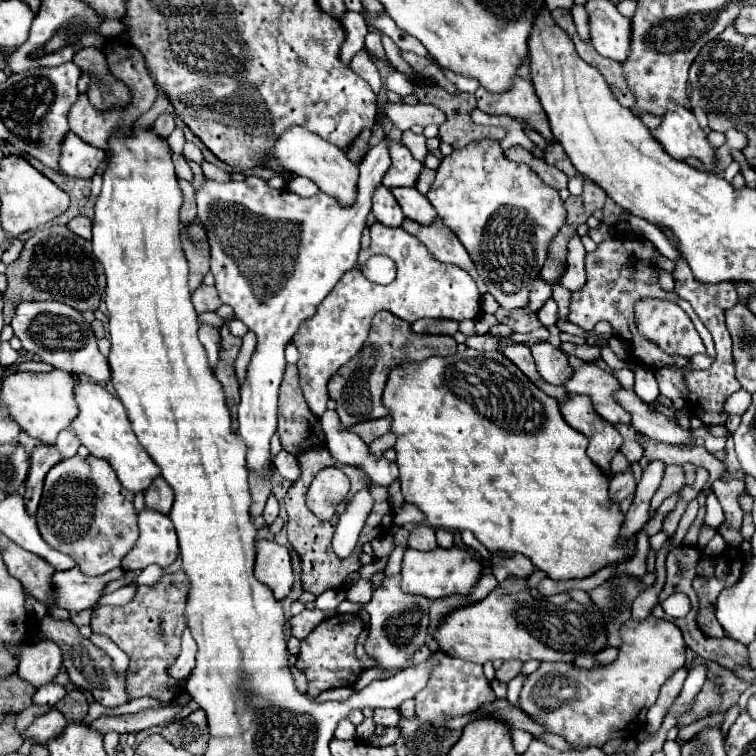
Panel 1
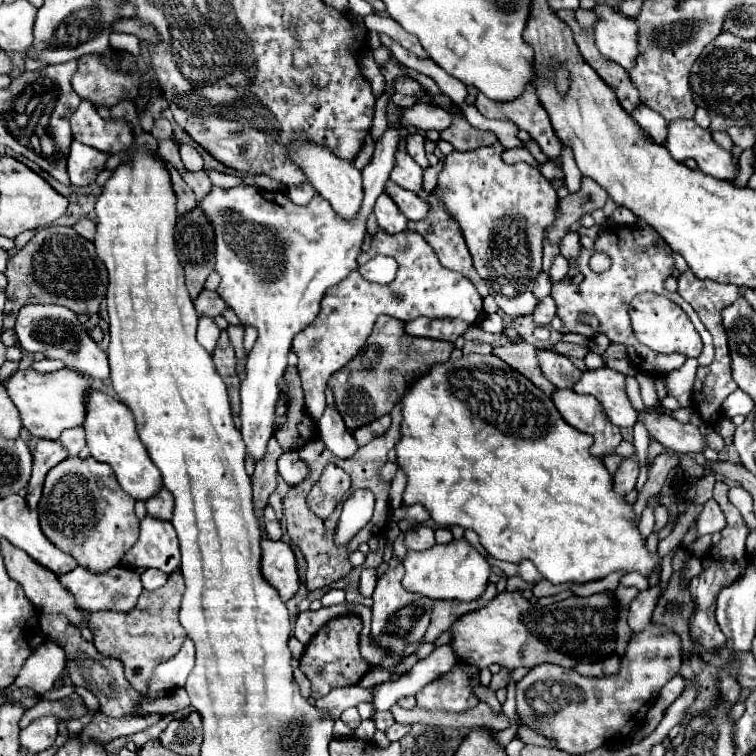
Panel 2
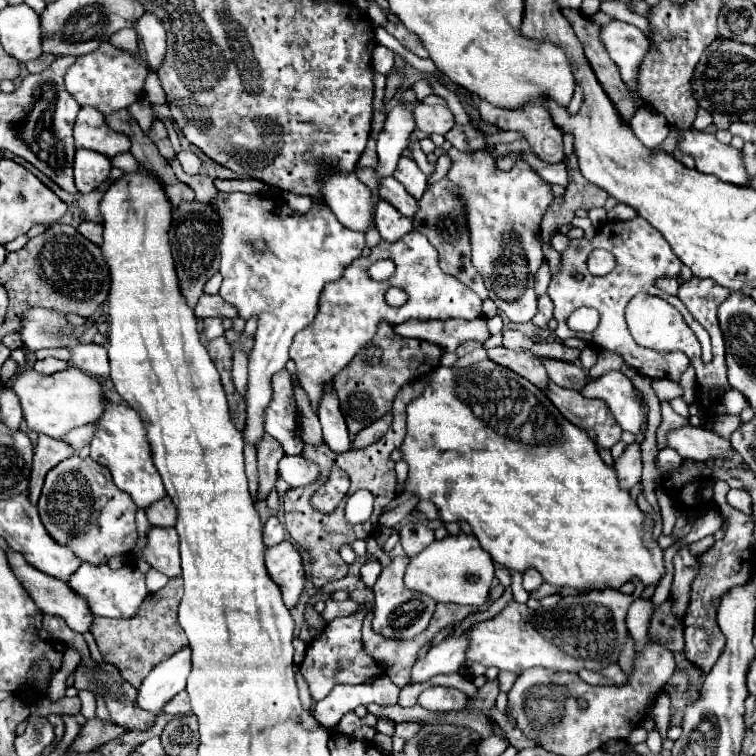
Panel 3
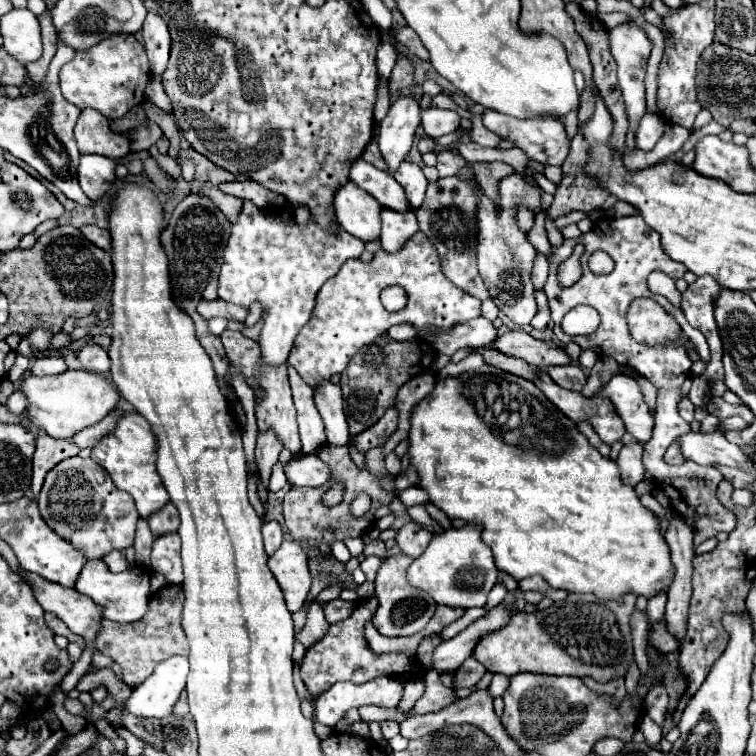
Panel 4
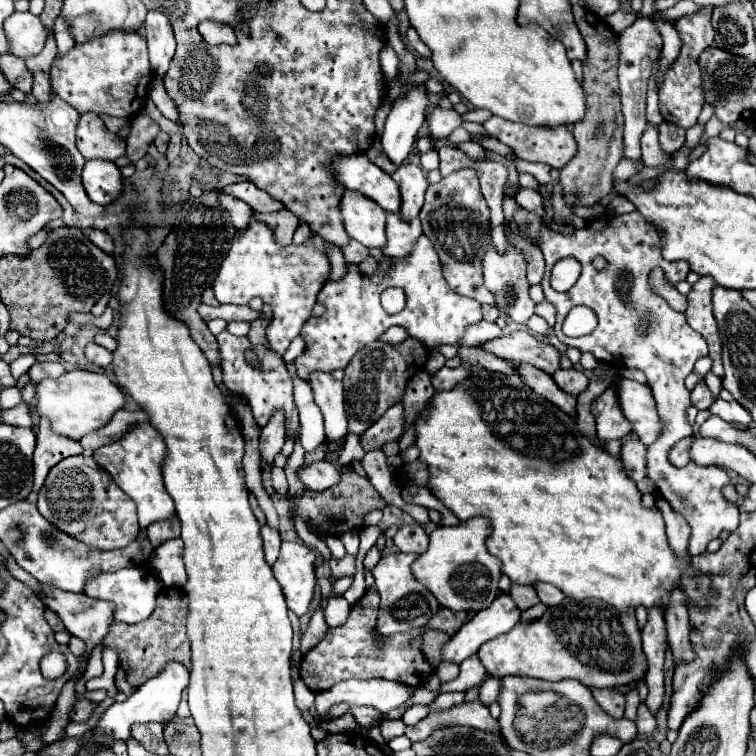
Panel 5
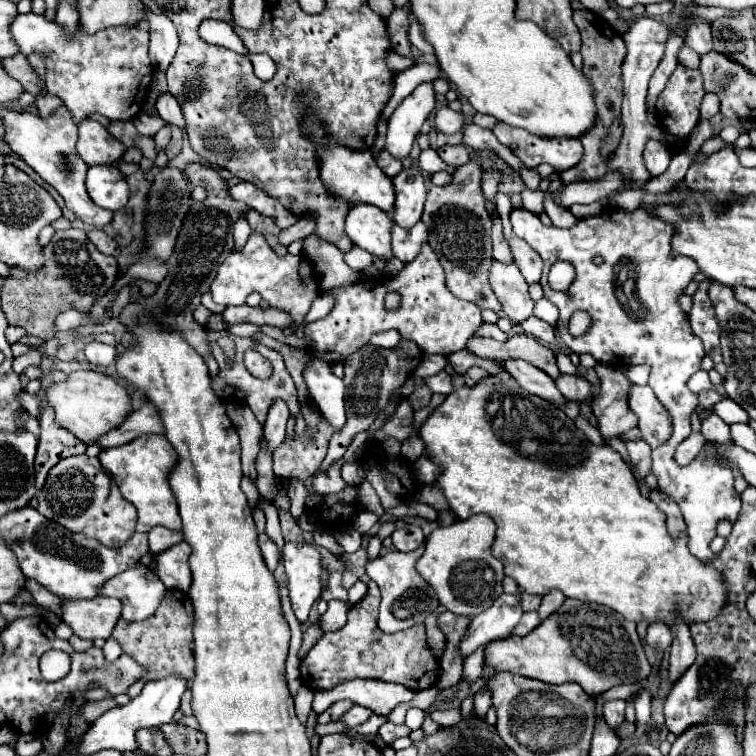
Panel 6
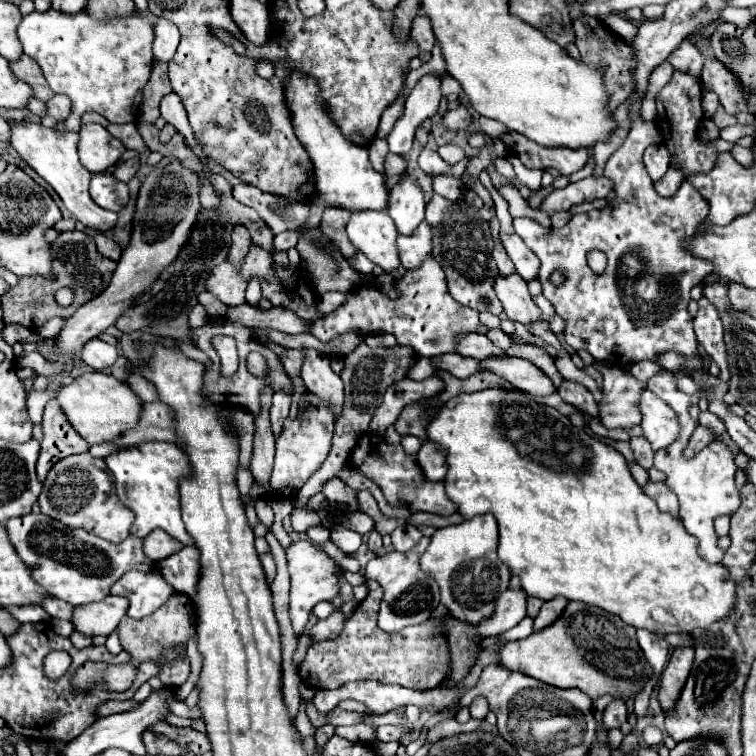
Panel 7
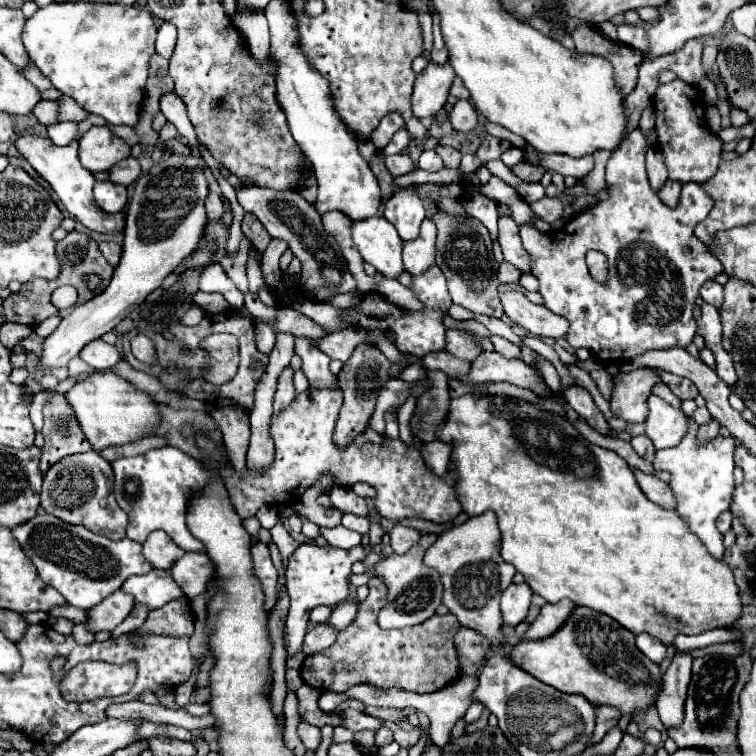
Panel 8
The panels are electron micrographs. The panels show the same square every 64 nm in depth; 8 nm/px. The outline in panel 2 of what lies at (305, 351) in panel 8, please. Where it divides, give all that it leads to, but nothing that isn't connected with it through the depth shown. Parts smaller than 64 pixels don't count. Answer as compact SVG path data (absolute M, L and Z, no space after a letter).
M326 406L322 418L318 420L318 430L320 430L320 440L336 456L348 458L350 454L354 454L358 450L356 440L354 440L352 432L346 430L336 406Z

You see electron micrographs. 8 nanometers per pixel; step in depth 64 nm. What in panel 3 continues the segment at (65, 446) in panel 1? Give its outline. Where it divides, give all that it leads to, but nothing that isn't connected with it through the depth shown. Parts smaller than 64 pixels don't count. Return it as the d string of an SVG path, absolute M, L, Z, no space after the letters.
M88 424L88 426L82 426L78 430L72 430L70 434L66 434L66 442L70 442L70 446L74 446L74 450L80 450L84 446L88 446L92 442L92 436L96 432L96 426L94 424Z

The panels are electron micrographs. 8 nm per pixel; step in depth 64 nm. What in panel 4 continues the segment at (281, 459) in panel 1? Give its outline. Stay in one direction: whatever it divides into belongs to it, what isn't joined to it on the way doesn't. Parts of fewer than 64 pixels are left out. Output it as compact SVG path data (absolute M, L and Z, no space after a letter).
M300 456L292 458L286 466L286 476L292 486L310 486L320 488L330 480L330 468L316 456Z

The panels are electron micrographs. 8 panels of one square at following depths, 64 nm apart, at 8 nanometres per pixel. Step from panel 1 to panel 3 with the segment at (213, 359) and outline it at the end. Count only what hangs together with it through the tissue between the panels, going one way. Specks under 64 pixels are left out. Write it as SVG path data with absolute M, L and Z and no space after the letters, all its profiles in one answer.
M206 318L204 320L204 336L200 336L200 340L206 344L206 338L218 338L224 334L224 326L222 326L222 320L220 318Z

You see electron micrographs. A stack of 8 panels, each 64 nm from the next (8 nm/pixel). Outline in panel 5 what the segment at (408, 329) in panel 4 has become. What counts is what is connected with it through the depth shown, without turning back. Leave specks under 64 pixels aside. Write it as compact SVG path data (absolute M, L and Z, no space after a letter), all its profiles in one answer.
M394 326L394 328L386 330L382 336L378 336L378 340L386 342L386 344L398 344L398 342L402 342L402 340L406 340L406 338L408 338L408 334L406 334L406 330L402 330L400 326Z

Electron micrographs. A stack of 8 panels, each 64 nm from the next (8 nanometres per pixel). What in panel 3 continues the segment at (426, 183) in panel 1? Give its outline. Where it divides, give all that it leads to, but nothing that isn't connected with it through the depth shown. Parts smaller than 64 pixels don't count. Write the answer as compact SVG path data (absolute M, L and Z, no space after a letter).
M448 154L438 156L438 162L436 162L436 174L428 178L428 184L434 184L434 182L438 182L438 180L446 178L446 174L448 174L450 166L452 166L452 160L450 160L450 156L448 156Z

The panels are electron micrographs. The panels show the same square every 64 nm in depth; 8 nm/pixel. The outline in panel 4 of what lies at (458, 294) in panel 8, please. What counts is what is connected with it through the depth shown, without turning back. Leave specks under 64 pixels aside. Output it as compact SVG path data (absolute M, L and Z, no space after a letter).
M458 176L450 178L440 178L434 184L436 196L428 196L424 204L418 208L416 218L420 224L420 230L428 236L428 240L438 248L438 256L442 262L442 272L444 276L454 282L460 290L476 296L478 300L488 300L490 294L478 274L476 268L476 244L478 244L478 194L476 194L476 184L474 182L464 182Z

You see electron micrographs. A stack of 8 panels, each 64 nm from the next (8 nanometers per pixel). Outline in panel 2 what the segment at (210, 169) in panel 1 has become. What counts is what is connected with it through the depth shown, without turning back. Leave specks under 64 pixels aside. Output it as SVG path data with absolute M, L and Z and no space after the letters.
M210 170L208 172L208 176L210 176L210 180L212 180L212 184L214 186L220 186L220 188L232 188L232 186L240 186L240 184L244 184L238 176L230 176L230 174L222 174L222 172L216 172L216 170Z

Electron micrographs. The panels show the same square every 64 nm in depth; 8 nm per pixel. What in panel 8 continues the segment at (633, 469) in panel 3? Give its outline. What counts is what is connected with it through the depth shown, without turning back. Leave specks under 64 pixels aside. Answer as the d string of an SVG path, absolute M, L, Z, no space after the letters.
M634 436L632 438L632 448L642 456L642 458L646 458L648 462L652 462L654 460L654 444L650 442L650 438L648 436Z

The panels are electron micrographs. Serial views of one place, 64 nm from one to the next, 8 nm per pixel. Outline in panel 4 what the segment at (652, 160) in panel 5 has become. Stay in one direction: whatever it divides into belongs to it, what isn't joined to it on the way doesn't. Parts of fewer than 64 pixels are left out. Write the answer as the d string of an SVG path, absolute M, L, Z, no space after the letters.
M646 114L638 126L638 138L636 138L638 148L644 152L652 150L656 146L656 142L660 140L660 136L664 134L664 126L666 126L666 122L660 116Z

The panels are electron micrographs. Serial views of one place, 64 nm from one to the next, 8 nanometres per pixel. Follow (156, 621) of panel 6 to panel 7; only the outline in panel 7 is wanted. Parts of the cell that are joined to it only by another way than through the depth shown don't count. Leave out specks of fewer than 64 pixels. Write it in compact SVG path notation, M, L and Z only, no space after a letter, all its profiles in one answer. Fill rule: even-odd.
M174 594L164 606L160 606L154 614L142 618L142 620L132 620L132 618L124 618L118 626L120 632L120 644L122 648L132 654L132 658L136 660L146 660L146 658L158 658L158 654L166 648L166 646L180 646L186 644L194 632L196 632L196 610L194 610L194 602L190 596L186 594ZM186 658L178 660L178 662L172 662L172 664L166 664L162 666L160 670L160 680L166 684L166 686L180 686L186 682L190 674L190 662Z

